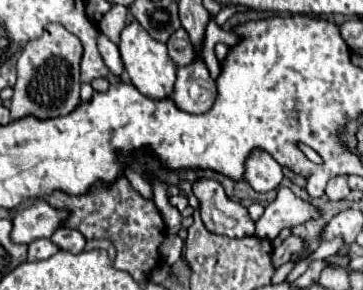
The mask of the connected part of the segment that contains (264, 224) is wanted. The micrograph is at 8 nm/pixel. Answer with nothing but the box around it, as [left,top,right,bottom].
[255,188,319,240]

